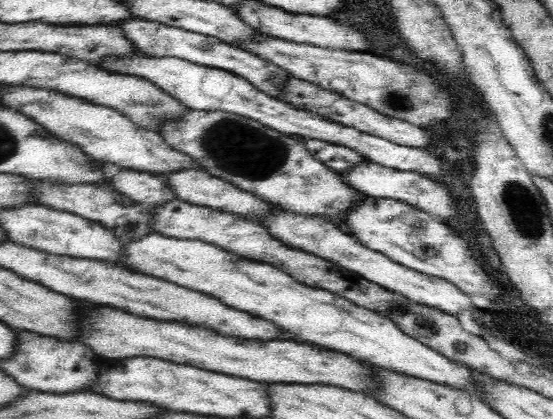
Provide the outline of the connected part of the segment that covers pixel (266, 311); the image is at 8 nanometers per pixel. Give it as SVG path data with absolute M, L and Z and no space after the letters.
M158 232L140 241L124 243L124 253L124 261L132 266L130 270L212 294L226 306L276 323L300 342L347 354L380 370L433 382L452 390L476 393L476 379L472 377L471 368L424 346L402 332L389 318L356 306L327 290L300 286L268 264L244 260L202 241L164 237Z

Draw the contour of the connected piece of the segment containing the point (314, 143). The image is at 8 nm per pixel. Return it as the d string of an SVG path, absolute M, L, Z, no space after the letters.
M314 138L307 140L305 147L311 157L341 177L344 172L354 170L358 164L369 162L364 155L346 146L338 146L338 144L330 144L330 142L314 140Z

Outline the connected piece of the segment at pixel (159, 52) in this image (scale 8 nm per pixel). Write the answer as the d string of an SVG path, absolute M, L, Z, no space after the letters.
M137 17L121 28L123 28L128 39L134 43L137 50L148 58L166 58L172 56L198 66L207 66L208 68L216 68L218 70L222 69L247 80L256 90L264 93L264 95L283 103L287 102L285 91L287 90L286 84L288 84L291 74L284 67L280 67L258 54L246 51L242 47L226 44L214 37L165 26L160 22L144 21Z

